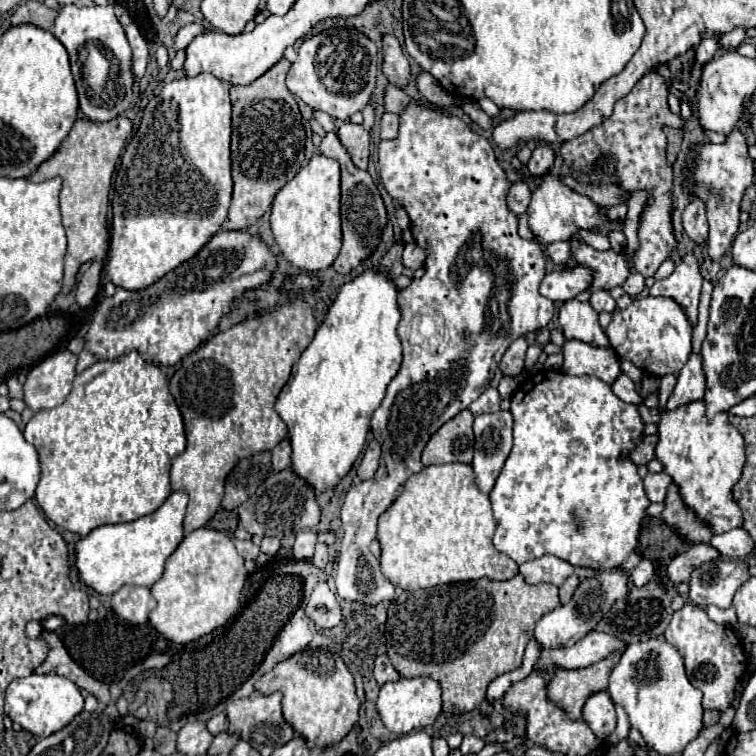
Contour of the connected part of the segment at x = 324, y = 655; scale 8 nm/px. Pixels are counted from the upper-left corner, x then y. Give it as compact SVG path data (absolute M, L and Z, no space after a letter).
M325 646L297 652L279 662L255 682L255 688L261 694L283 692L283 716L311 748L337 744L359 716L361 702L355 694L355 678L343 658Z

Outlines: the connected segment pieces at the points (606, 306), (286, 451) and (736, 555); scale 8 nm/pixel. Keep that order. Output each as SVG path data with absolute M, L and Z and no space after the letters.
M593 290L589 304L595 308L595 312L615 310L615 300L609 296L609 292L607 292L607 290Z
M281 440L275 448L273 448L273 470L279 472L283 468L291 466L291 444L289 440Z
M733 528L725 534L715 534L709 544L715 546L723 556L733 560L745 558L753 552L753 540L745 528Z

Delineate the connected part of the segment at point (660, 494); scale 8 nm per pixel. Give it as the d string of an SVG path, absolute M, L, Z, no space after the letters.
M661 472L661 474L647 474L643 482L645 482L645 492L651 502L665 502L667 486L673 482L673 478Z

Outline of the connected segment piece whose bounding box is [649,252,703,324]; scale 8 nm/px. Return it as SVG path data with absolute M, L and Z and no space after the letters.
M687 252L675 272L663 280L657 280L651 288L651 296L669 296L683 306L691 324L697 322L697 306L701 294L703 276L699 274L699 262L693 252Z

